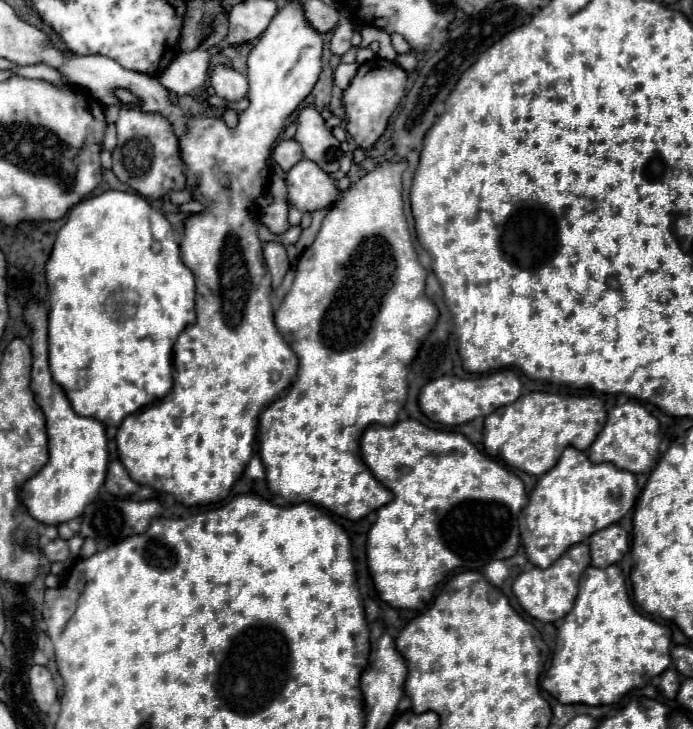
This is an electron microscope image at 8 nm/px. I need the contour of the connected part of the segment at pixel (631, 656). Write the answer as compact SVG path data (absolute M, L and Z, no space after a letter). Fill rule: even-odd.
M612 564L608 568L588 566L580 578L580 592L576 604L560 624L552 666L548 668L542 680L542 688L562 704L588 704L588 706L614 704L622 700L622 696L626 696L630 690L644 688L654 676L662 674L672 664L670 646L672 646L670 628L638 614L636 608L632 606L618 564Z

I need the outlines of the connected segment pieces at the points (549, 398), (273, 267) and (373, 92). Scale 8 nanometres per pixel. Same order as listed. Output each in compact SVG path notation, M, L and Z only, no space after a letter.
M530 392L485 419L484 450L489 457L496 458L502 464L540 476L558 462L564 448L574 446L578 450L586 450L604 428L604 422L606 408L602 398Z
M266 242L264 244L264 258L266 258L266 266L272 274L272 288L276 288L276 286L280 286L282 278L286 276L288 268L290 268L286 248L278 242Z
M374 58L366 64L360 64L350 86L342 92L346 132L356 142L356 146L370 148L380 140L380 136L386 132L392 112L400 106L404 92L406 92L406 72L398 64L382 58Z

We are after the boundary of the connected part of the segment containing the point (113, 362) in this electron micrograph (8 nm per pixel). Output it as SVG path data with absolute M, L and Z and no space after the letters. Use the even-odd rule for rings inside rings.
M108 190L98 196L90 196L76 204L66 224L58 230L54 248L50 252L50 258L46 262L46 284L48 284L48 344L50 344L50 372L52 380L62 386L66 392L72 408L80 416L96 418L104 426L118 426L128 414L164 398L172 390L172 346L178 338L178 334L188 326L194 324L196 312L194 312L194 276L184 266L180 258L180 248L174 238L174 230L170 222L136 192L118 192Z

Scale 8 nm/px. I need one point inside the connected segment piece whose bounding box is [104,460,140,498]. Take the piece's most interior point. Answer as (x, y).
(118, 482)

